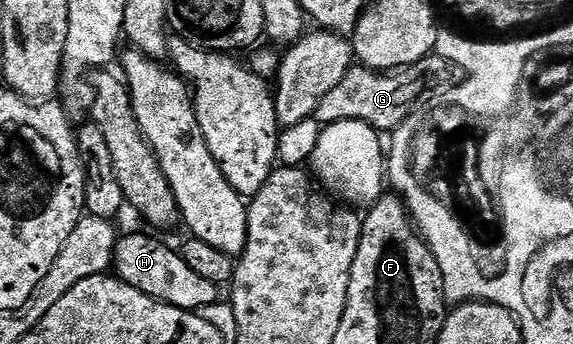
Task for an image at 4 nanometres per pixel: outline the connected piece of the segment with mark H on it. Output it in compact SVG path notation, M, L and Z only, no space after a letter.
M125 234L114 246L113 273L119 280L132 288L144 292L157 302L167 302L181 310L197 311L208 308L220 300L219 283L204 280L204 276L196 276L188 264L184 264L181 253L170 246L165 246L158 238L149 238L146 234Z

